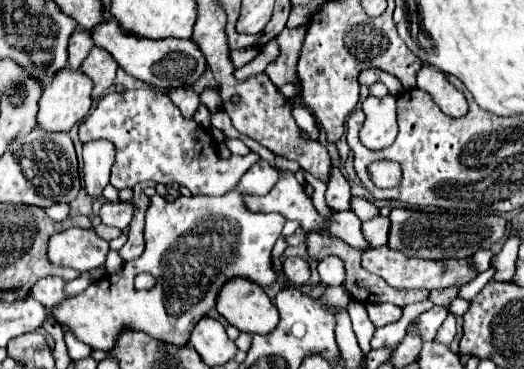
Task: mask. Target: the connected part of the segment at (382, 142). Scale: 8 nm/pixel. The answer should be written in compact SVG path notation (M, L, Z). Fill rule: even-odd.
M369 96L363 102L363 112L367 116L359 140L369 150L383 150L395 142L395 98L375 98Z

